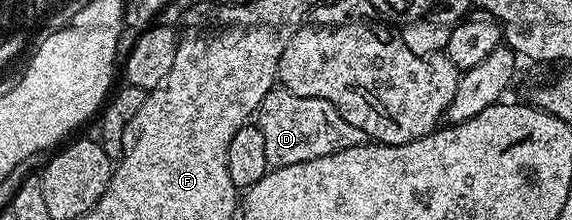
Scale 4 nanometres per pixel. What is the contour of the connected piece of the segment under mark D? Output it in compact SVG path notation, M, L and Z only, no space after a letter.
M275 87L268 95L264 95L256 114L256 124L260 135L264 135L264 152L268 154L268 163L271 167L288 167L292 163L320 159L341 149L365 145L368 141L366 133L360 131L360 127L352 127L352 123L348 123L348 119L344 119L340 111L332 107L332 103L319 97L301 97L281 87Z

